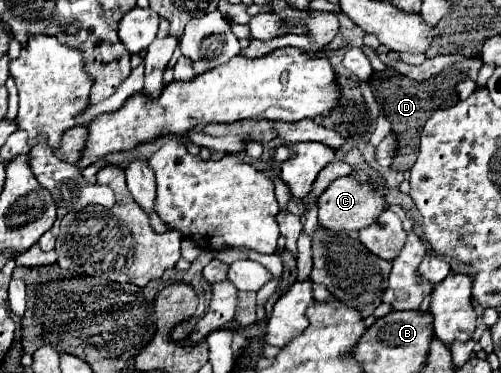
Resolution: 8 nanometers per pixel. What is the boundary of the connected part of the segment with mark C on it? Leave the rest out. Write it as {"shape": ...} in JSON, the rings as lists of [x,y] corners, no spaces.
{"shape":[[[351,176],[335,180],[321,196],[319,196],[319,222],[329,230],[363,230],[379,218],[379,214],[387,210],[387,202],[383,196],[383,188],[375,188],[369,182],[359,182]]]}

